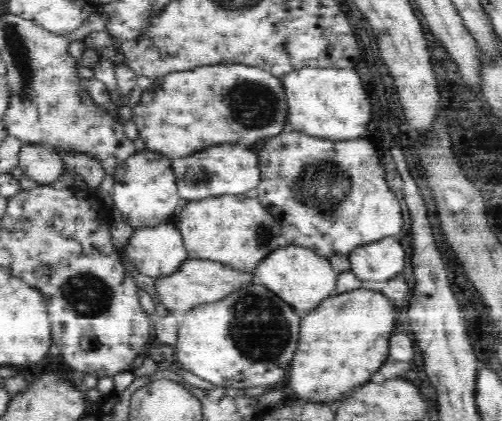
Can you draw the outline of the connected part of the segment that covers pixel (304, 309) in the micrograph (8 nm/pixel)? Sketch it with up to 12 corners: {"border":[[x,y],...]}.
{"border":[[285,246],[255,285],[299,318],[334,295],[340,274],[312,251]]}

